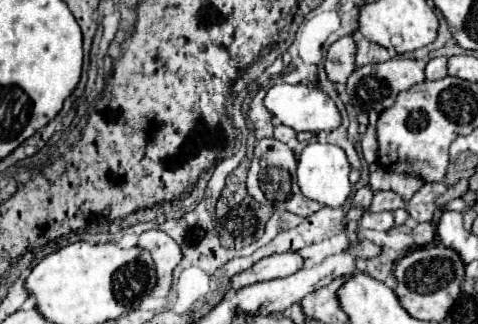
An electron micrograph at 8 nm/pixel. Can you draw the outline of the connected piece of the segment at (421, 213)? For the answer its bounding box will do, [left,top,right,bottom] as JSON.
[407,183,447,223]

